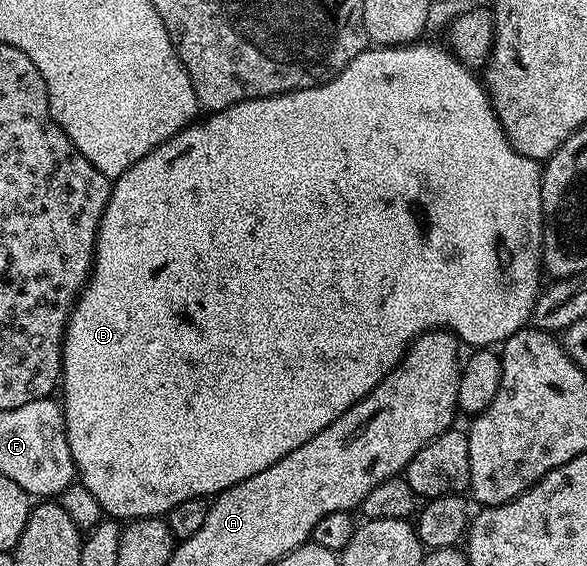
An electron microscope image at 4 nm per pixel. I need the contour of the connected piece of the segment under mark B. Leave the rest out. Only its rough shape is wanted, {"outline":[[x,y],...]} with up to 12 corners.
{"outline":[[444,44],[112,182],[59,382],[113,519],[543,288]]}

